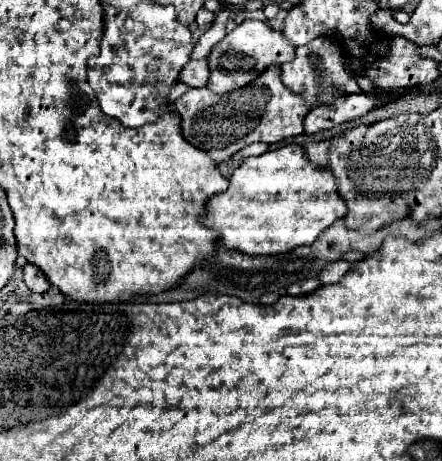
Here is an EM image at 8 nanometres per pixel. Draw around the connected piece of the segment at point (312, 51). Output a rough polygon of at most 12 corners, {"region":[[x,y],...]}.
{"region":[[326,37],[296,47],[282,83],[310,107],[334,87],[364,93]]}

